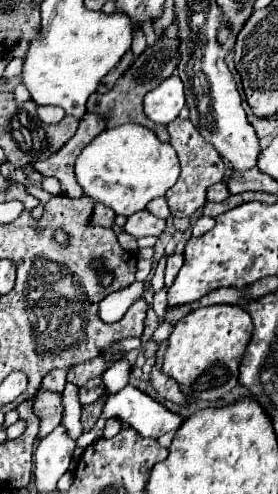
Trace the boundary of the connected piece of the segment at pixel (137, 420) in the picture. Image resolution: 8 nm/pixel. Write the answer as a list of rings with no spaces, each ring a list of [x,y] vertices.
[[[126,385],[122,391],[118,391],[118,393],[106,397],[106,403],[104,403],[101,416],[90,431],[82,434],[76,440],[76,447],[86,448],[88,445],[91,445],[94,441],[101,438],[106,419],[110,419],[110,417],[118,417],[122,423],[126,423],[126,425],[138,429],[140,435],[144,435],[144,437],[154,437],[154,439],[160,437],[162,433],[176,431],[176,429],[182,425],[182,421],[184,421],[178,413],[166,409],[162,403],[158,403],[158,401],[152,399],[150,395],[142,393],[140,389],[136,389],[136,387],[132,387],[132,385]]]

